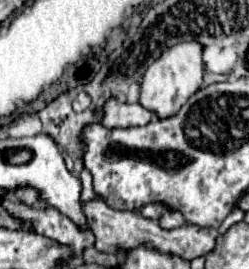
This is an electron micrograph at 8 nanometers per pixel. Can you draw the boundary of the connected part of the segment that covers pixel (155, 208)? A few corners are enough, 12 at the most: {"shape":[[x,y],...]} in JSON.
{"shape":[[150,203],[140,209],[140,215],[158,221],[168,209],[162,203]]}

